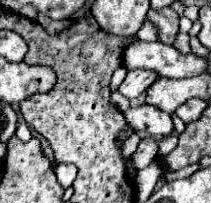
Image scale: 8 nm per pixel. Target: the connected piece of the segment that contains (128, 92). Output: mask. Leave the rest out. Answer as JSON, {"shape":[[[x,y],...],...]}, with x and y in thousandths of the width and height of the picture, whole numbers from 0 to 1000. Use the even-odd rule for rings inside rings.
{"shape":[[[640,335],[640,345],[611,345],[602,355],[602,384],[564,424],[564,453],[602,493],[621,493],[621,483],[678,463],[735,394],[744,394],[744,355],[716,355],[697,335]]]}

